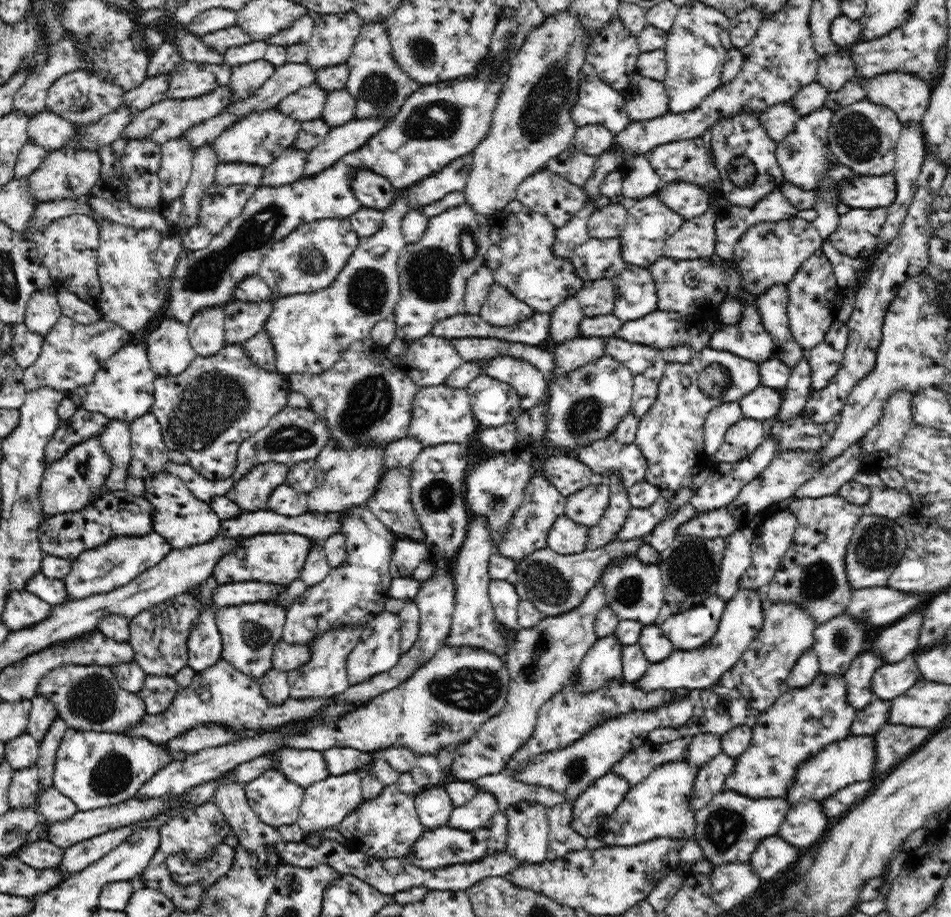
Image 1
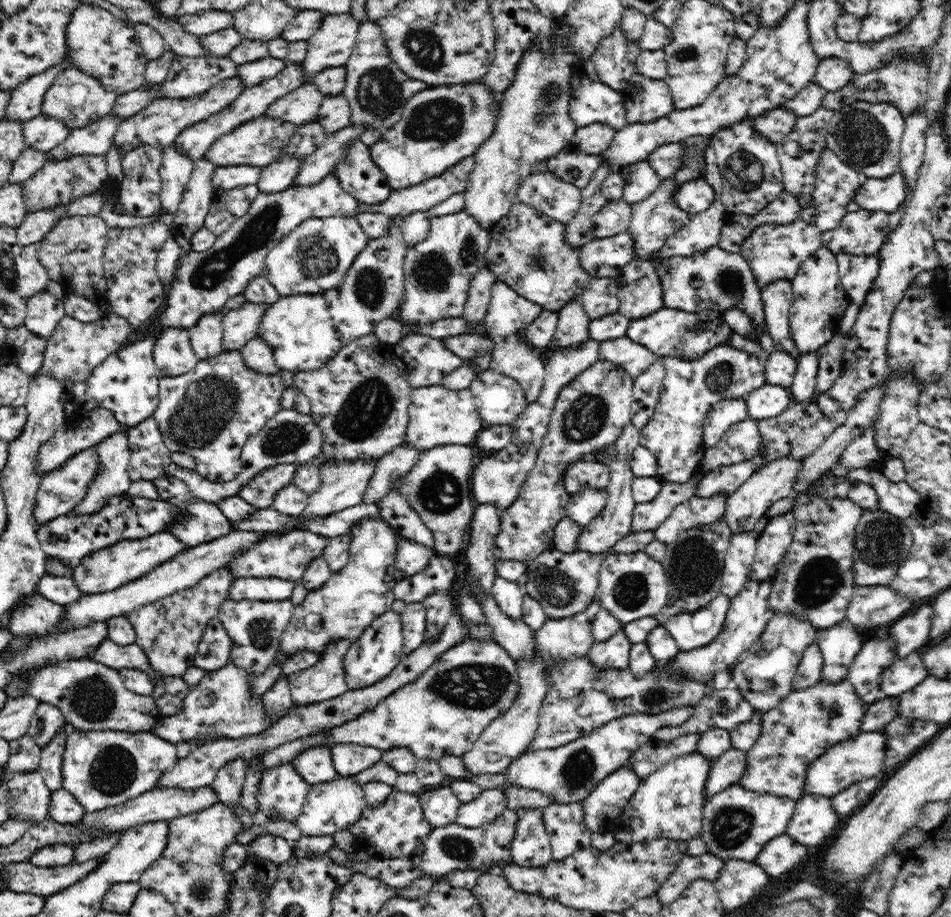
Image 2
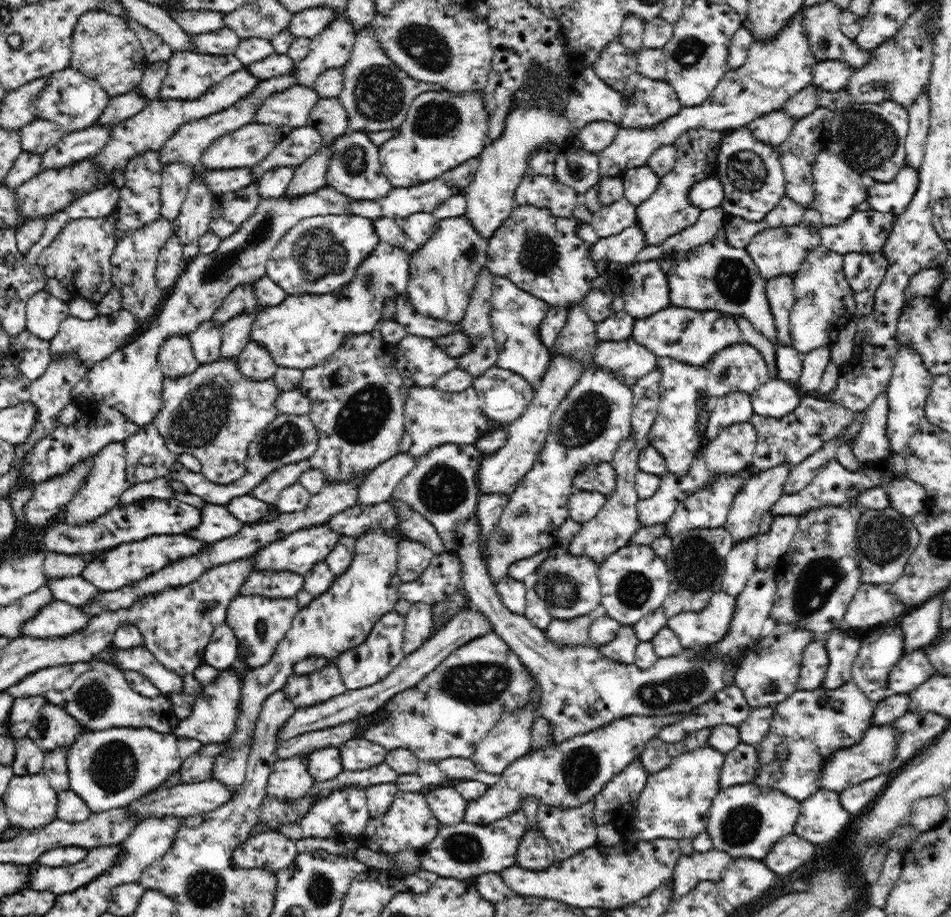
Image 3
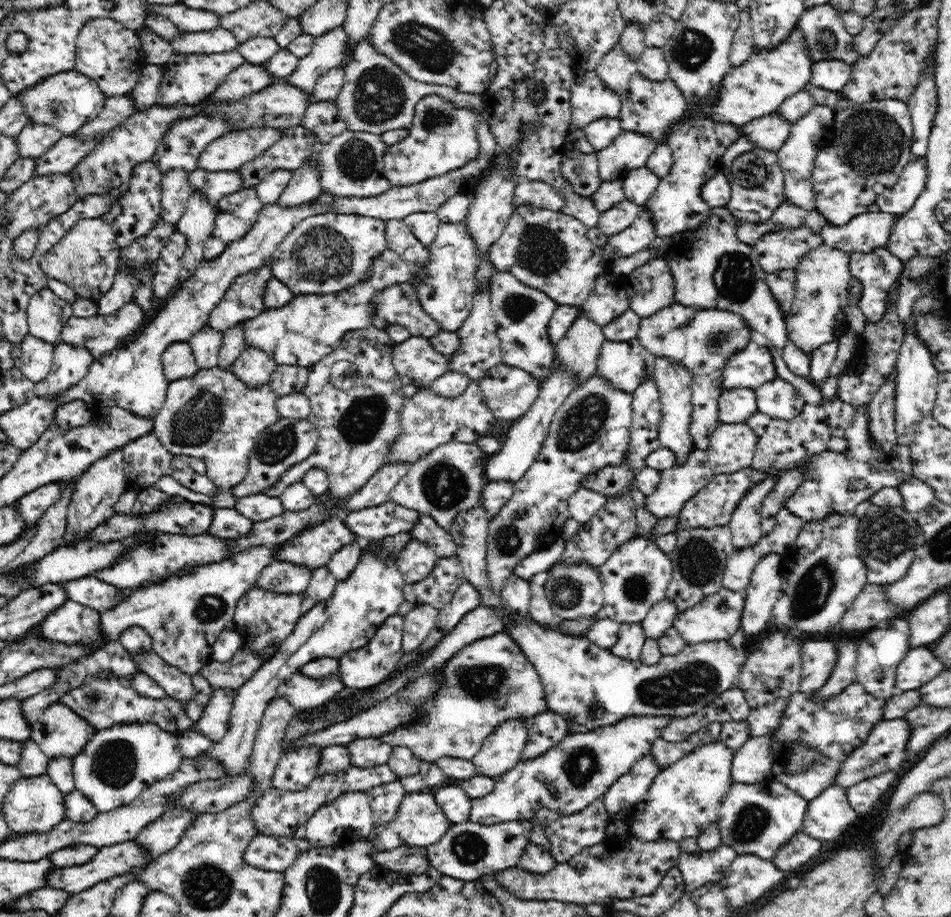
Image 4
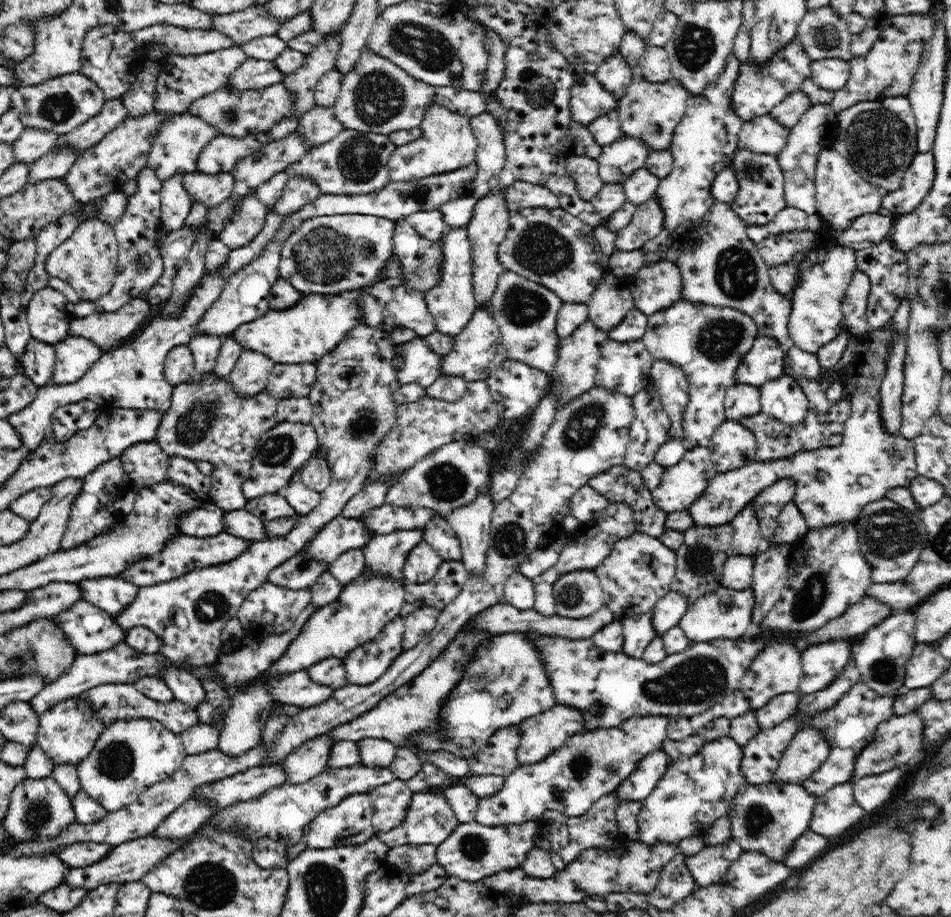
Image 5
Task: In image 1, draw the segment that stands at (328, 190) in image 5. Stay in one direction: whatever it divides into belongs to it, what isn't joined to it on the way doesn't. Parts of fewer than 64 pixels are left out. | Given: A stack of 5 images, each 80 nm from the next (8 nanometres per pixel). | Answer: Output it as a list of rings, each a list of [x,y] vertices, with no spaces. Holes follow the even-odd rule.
[[[368,169],[358,171],[351,182],[359,206],[382,211],[388,208],[396,196],[396,190],[388,178]]]

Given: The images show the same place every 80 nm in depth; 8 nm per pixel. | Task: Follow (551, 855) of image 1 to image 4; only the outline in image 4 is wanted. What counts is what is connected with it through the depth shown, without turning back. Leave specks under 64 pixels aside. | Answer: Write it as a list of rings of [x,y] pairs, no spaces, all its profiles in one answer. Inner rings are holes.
[[[602,798],[594,800],[586,808],[574,814],[561,814],[556,810],[540,807],[535,812],[536,820],[539,820],[540,826],[544,829],[546,838],[548,838],[551,853],[556,863],[566,863],[572,859],[572,856],[578,854],[583,848],[600,845],[606,842],[606,825],[611,821],[608,813],[604,809]]]

